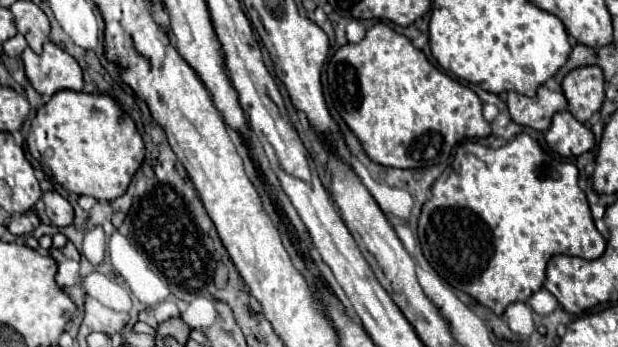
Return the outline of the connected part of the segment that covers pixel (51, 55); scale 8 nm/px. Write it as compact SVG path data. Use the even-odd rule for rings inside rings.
M53 42L43 44L43 52L35 54L31 48L23 52L25 74L41 96L53 96L61 90L83 90L83 72L77 60Z

